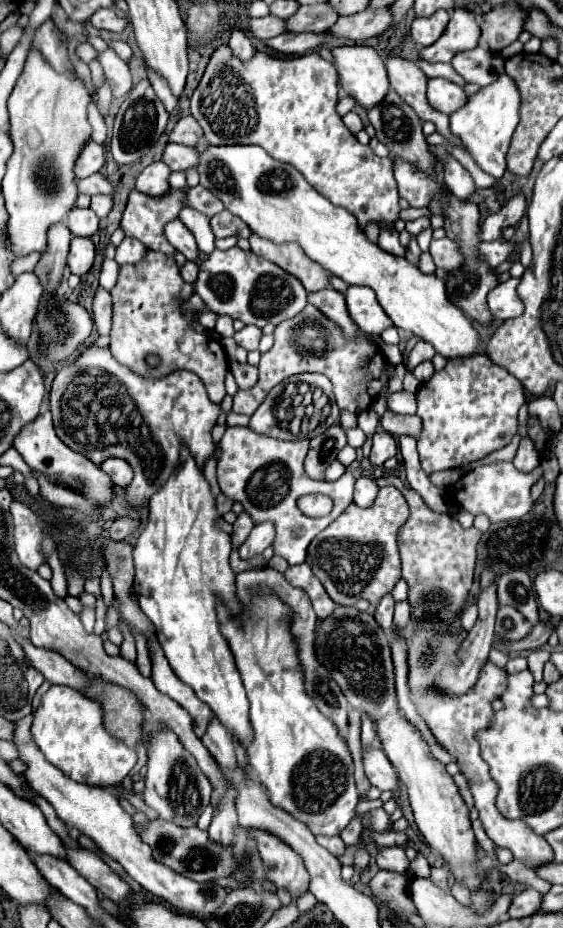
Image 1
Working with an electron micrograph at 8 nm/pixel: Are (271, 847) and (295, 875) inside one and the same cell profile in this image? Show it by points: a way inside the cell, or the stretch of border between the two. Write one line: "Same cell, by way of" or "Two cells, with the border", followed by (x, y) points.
Same cell, by way of (292, 864)

